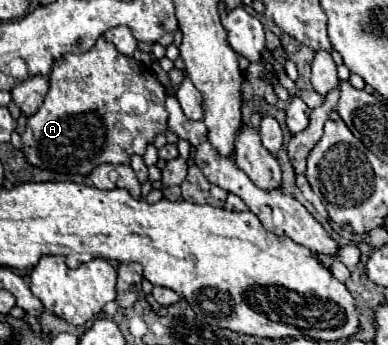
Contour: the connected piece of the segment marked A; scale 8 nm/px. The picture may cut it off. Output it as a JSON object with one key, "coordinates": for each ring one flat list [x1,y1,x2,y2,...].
{"coordinates":[[100,37,90,51,80,55,68,53,54,61,48,95,44,97,42,107,28,117,28,125,22,133,24,155,40,169,72,175,88,175,102,163,128,165,132,153,144,155,146,145,152,143,158,133,166,133,168,111,164,107,164,99,166,91,150,69,140,67,132,57,118,53,110,41]]}

